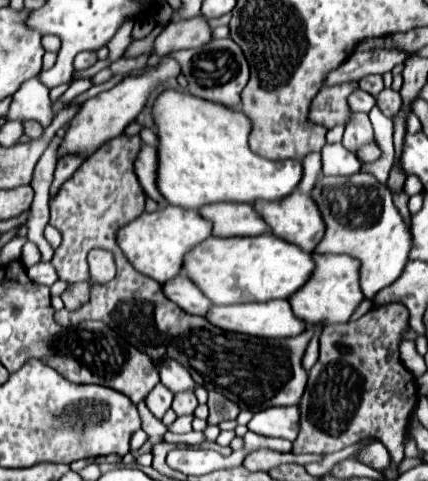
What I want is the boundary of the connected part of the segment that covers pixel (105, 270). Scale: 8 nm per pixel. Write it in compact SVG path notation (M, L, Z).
M91 250L89 252L89 278L91 284L105 284L115 276L113 254L105 250Z

